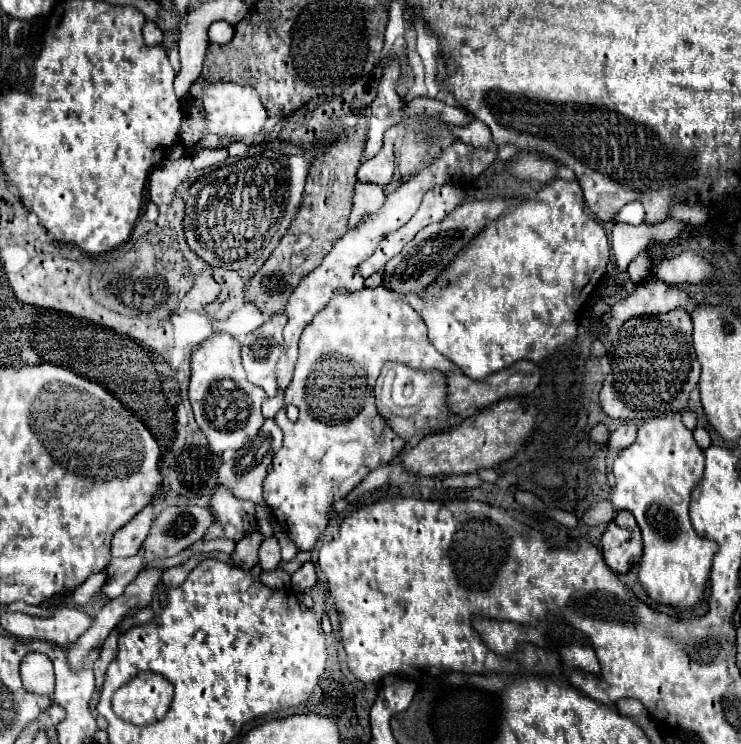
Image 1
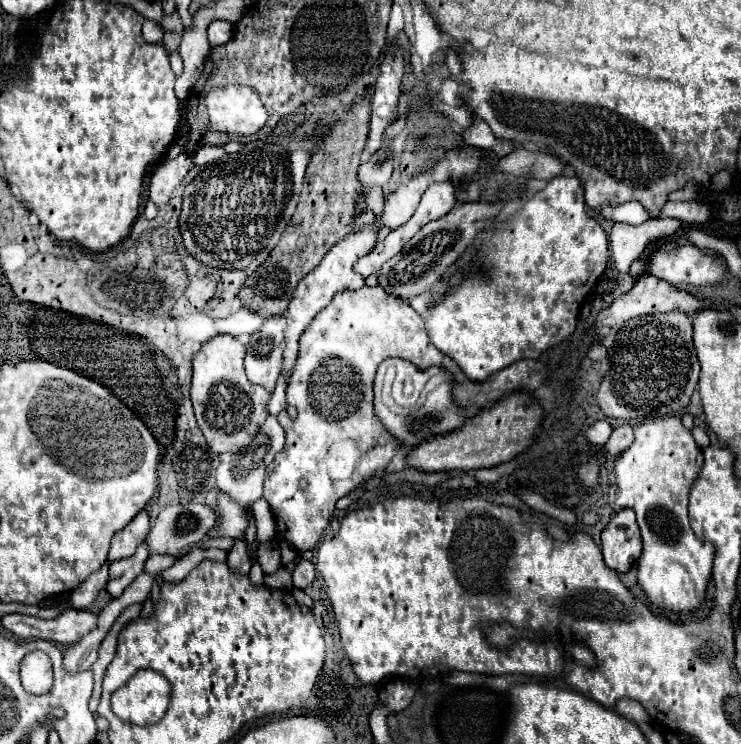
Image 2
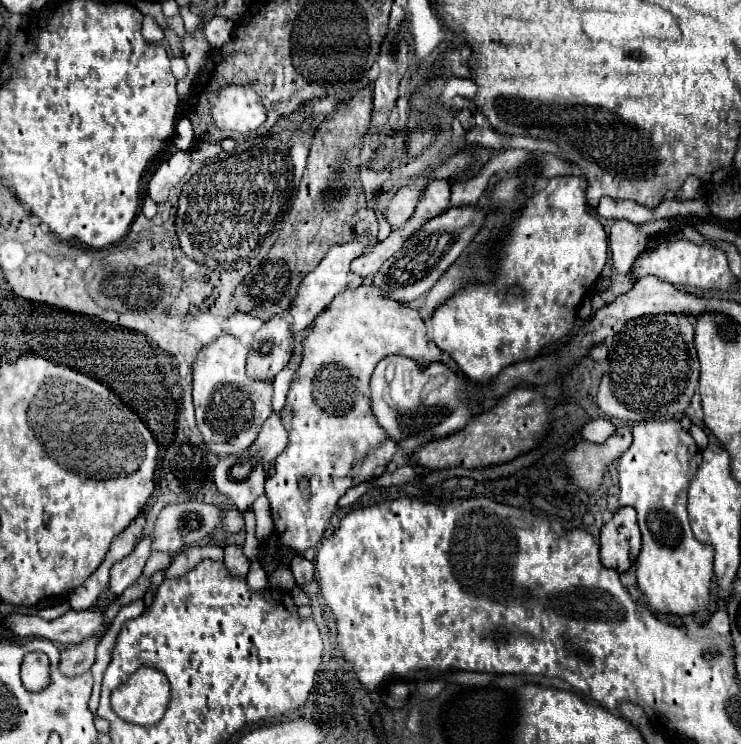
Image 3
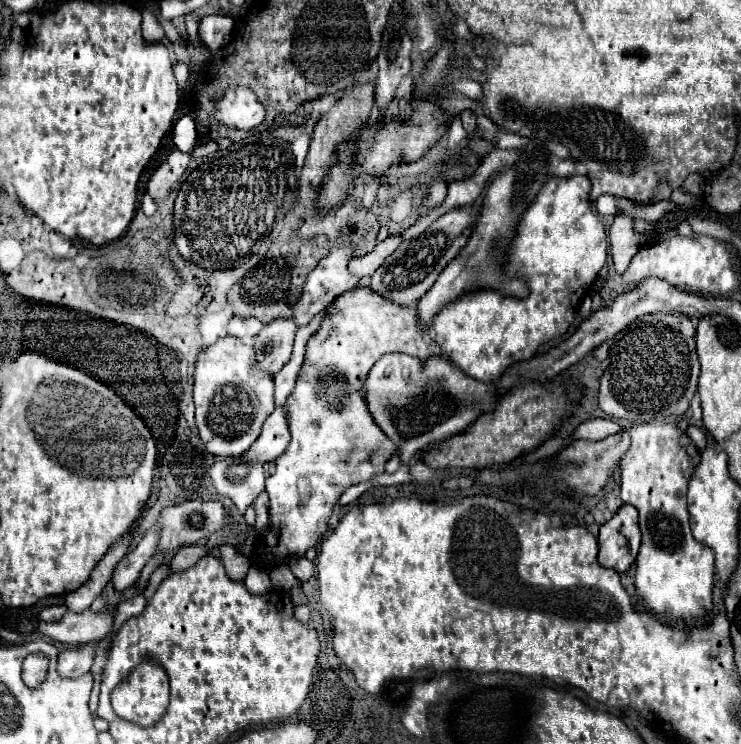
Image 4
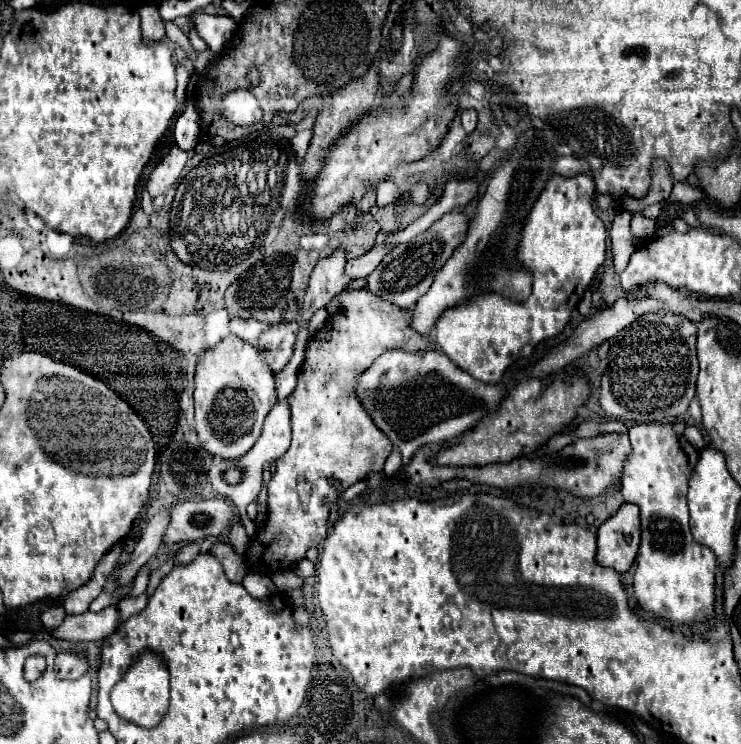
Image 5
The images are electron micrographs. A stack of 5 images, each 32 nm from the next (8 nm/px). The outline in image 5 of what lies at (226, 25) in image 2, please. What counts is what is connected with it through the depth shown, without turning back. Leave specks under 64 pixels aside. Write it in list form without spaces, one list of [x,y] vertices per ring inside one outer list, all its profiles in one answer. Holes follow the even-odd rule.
[[[192,14],[196,30],[200,38],[208,44],[208,48],[218,54],[232,40],[236,22],[230,16],[208,16],[208,14]]]

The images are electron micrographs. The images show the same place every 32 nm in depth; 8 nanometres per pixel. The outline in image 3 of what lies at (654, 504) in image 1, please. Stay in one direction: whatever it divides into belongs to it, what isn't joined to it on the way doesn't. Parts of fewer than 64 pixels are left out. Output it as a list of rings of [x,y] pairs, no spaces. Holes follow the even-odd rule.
[[[678,418],[652,420],[632,428],[634,442],[618,458],[618,502],[632,506],[638,512],[638,526],[642,532],[642,550],[636,560],[638,586],[658,612],[686,616],[700,612],[710,600],[712,560],[714,548],[694,538],[688,522],[688,486],[698,466],[702,452],[688,430],[680,426]]]

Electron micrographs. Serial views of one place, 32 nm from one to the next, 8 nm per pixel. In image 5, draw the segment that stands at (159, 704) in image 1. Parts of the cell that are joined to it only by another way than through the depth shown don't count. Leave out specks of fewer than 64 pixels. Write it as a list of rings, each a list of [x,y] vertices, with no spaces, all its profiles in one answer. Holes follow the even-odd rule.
[[[144,652],[138,658],[138,662],[128,670],[128,674],[124,674],[124,678],[112,690],[112,706],[114,706],[116,714],[120,718],[134,722],[138,726],[144,726],[144,728],[152,728],[164,718],[164,714],[168,710],[168,702],[170,702],[168,668],[160,660],[160,656],[154,656],[152,652]]]

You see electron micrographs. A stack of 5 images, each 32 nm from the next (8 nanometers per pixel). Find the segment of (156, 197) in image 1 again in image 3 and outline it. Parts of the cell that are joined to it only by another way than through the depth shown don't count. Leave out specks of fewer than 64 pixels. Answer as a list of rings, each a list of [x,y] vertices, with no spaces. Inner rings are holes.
[[[176,152],[152,176],[152,180],[148,184],[148,196],[156,204],[164,204],[168,200],[172,188],[180,184],[180,180],[188,172],[188,168],[190,168],[190,154],[188,152]]]

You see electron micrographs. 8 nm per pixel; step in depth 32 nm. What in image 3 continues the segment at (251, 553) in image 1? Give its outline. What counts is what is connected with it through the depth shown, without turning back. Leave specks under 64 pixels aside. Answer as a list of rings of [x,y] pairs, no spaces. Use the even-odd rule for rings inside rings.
[[[234,544],[234,546],[224,548],[224,564],[232,576],[246,576],[248,574],[250,560],[244,556],[242,544]]]

